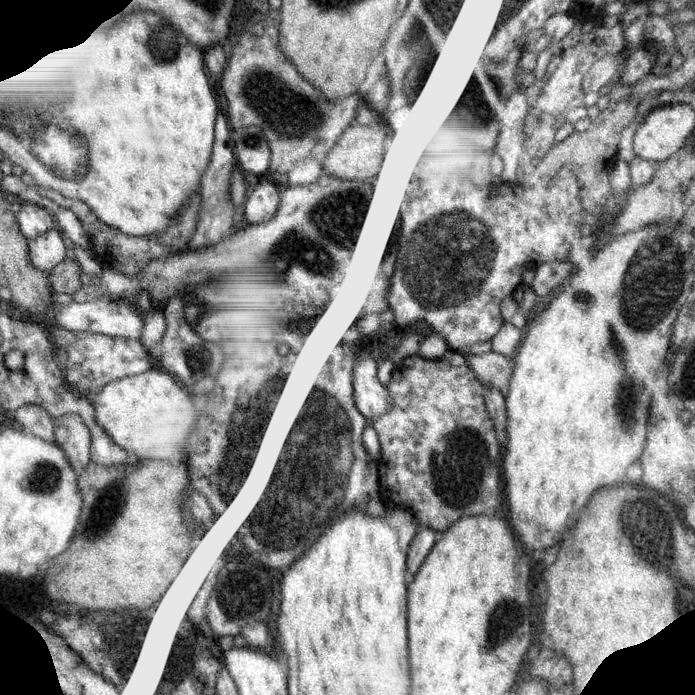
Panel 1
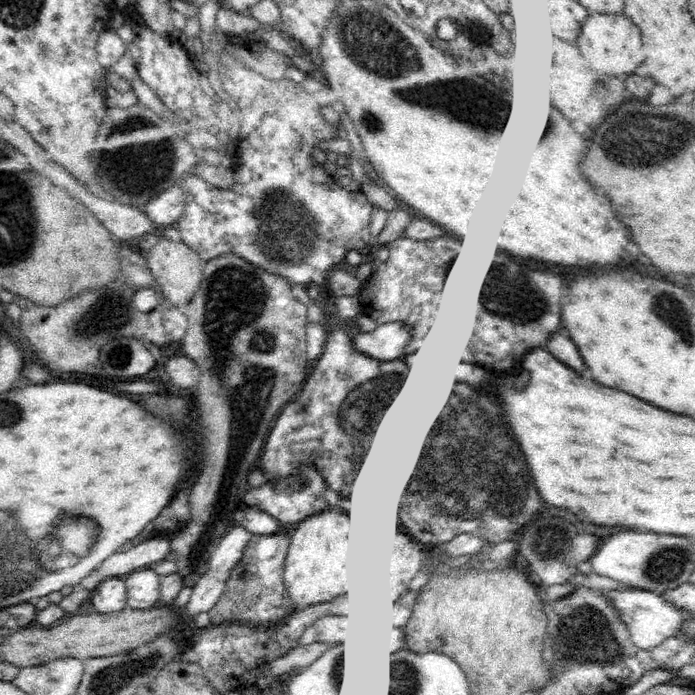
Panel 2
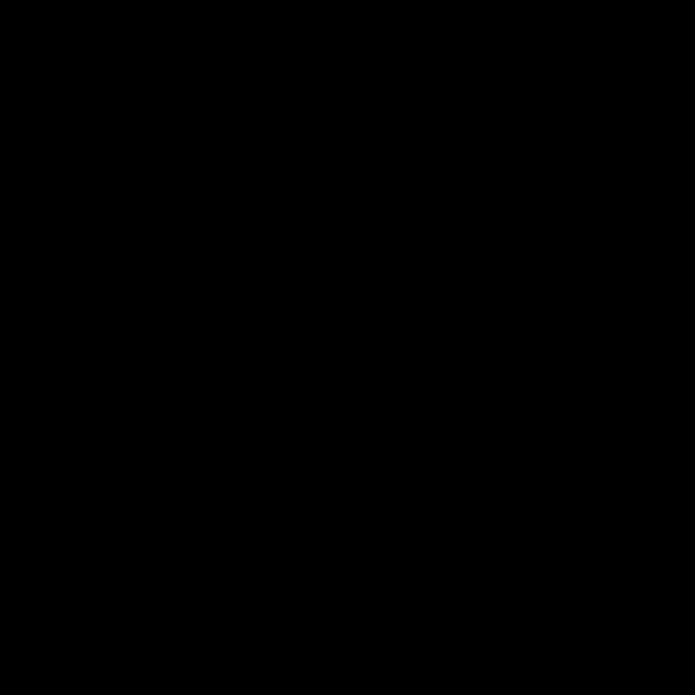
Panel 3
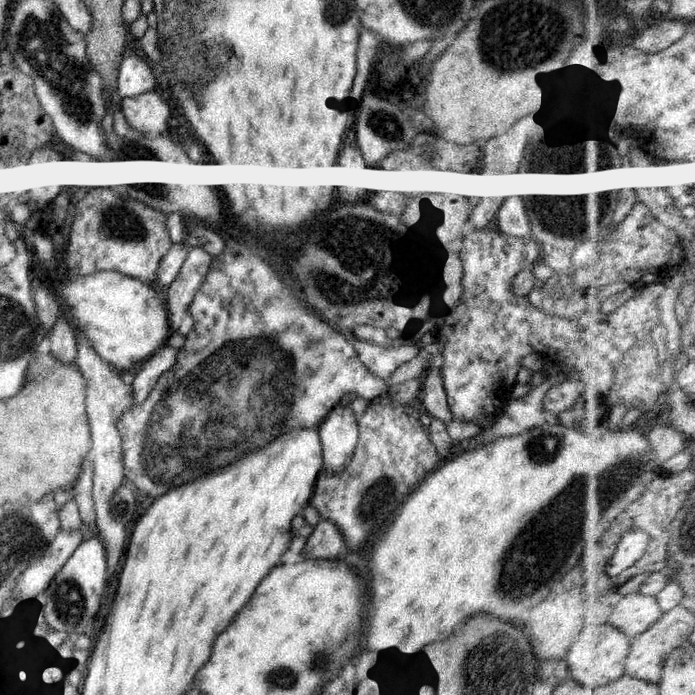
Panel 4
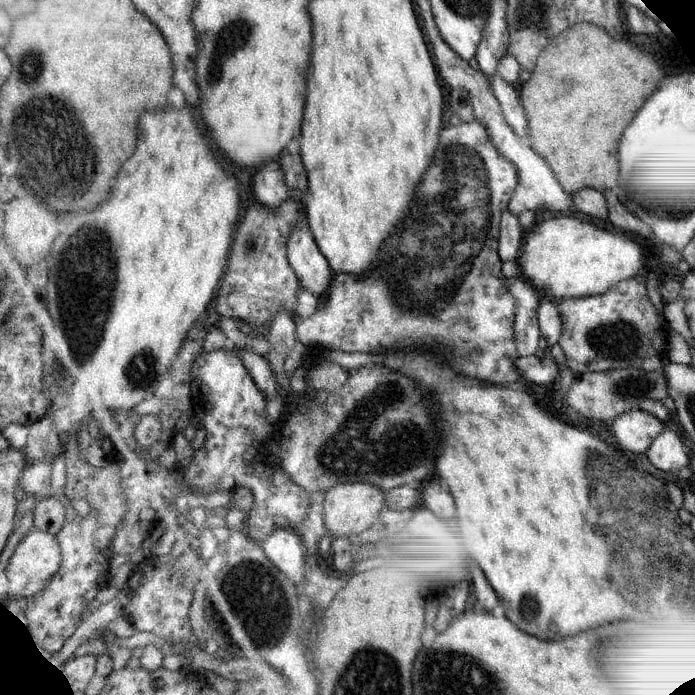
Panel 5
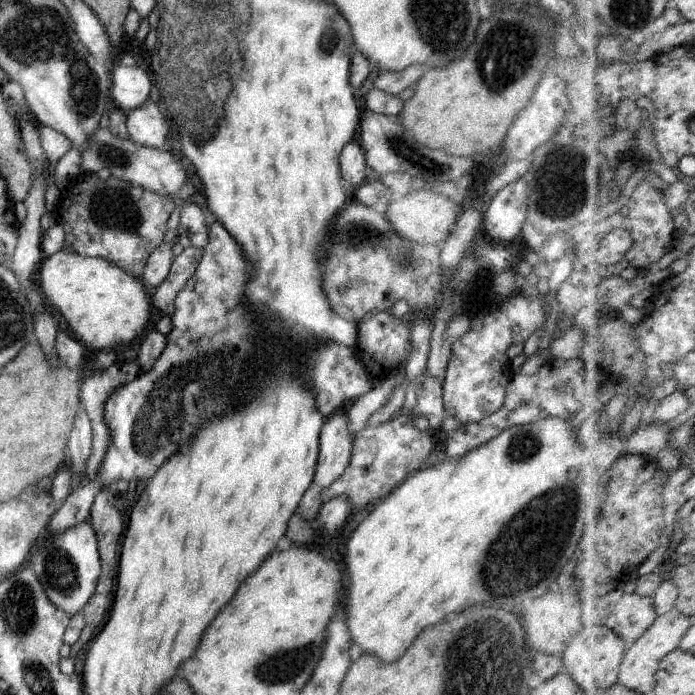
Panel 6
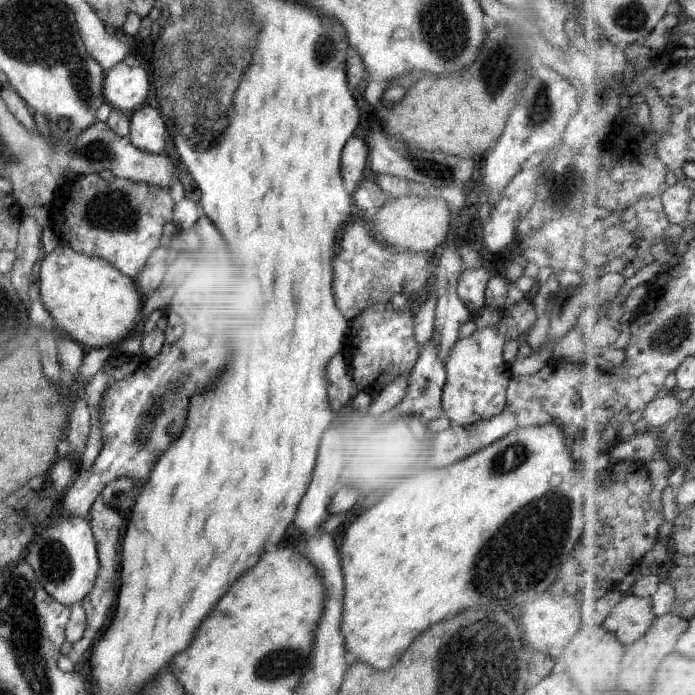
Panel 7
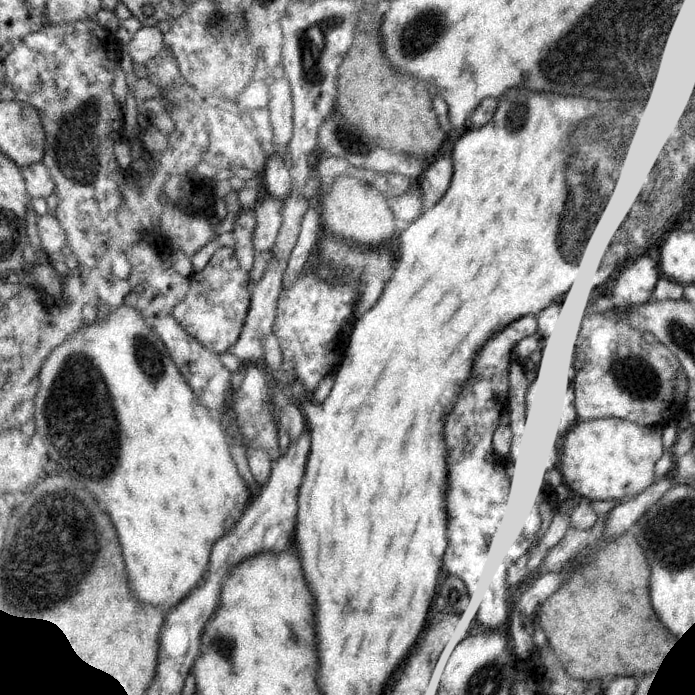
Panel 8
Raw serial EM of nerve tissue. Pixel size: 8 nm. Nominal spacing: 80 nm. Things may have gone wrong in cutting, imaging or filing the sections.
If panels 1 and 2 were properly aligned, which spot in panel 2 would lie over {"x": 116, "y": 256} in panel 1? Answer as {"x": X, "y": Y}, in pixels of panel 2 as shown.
{"x": 173, "y": 525}

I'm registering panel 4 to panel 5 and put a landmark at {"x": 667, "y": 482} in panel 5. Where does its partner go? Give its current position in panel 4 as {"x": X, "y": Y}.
{"x": 148, "y": 51}

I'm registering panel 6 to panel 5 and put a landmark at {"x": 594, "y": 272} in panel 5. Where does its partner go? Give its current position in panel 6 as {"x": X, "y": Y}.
{"x": 99, "y": 280}

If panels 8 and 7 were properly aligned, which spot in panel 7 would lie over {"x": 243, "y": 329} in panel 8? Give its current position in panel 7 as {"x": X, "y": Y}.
{"x": 437, "y": 388}

